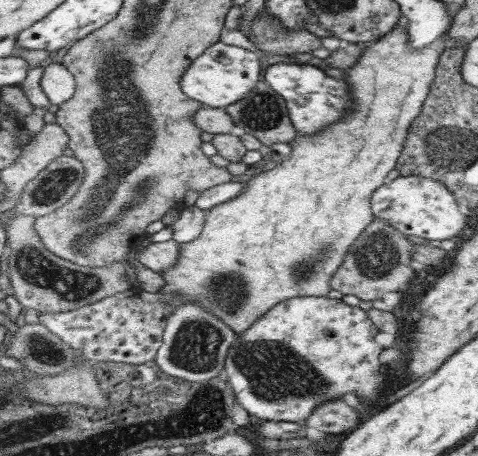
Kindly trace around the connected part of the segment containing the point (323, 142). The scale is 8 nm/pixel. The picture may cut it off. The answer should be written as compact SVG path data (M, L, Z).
M401 20L399 26L395 27L389 34L371 42L360 56L361 60L357 66L347 70L347 78L351 88L350 96L353 96L353 114L347 116L345 120L339 120L337 124L333 124L333 128L325 128L325 132L318 132L316 135L298 135L293 142L289 143L292 148L291 155L284 158L280 164L272 166L272 168L261 171L258 175L246 182L245 190L241 196L237 196L235 200L218 204L207 211L207 220L203 232L191 242L180 243L180 255L176 265L162 272L162 278L165 281L159 294L163 298L163 302L167 305L169 315L176 310L178 306L188 301L199 301L209 312L215 316L219 316L236 332L247 331L253 326L267 311L271 311L277 304L287 300L301 296L323 296L326 297L332 290L332 278L339 270L339 267L345 262L347 252L351 250L351 246L360 239L360 234L375 221L373 213L372 200L376 192L379 191L388 182L387 176L391 170L396 170L399 160L403 157L406 140L408 139L409 129L415 122L416 118L421 114L424 104L428 100L430 91L432 90L433 81L436 79L436 72L440 63L441 55L446 50L446 44L450 35L439 37L431 44L420 49L414 49L410 44L410 28L409 22Z

